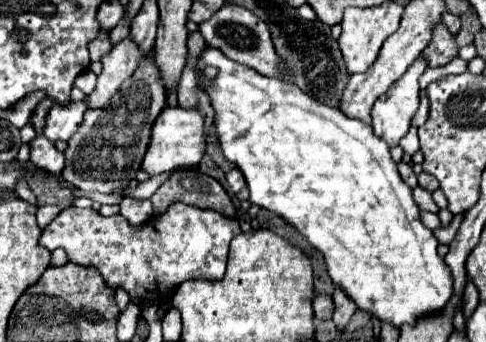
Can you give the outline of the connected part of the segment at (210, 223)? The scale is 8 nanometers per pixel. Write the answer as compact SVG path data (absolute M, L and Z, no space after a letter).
M183 202L171 204L163 214L155 214L153 218L149 218L147 222L143 222L139 226L133 226L121 214L101 216L93 208L81 210L81 208L69 206L55 220L51 220L47 224L39 242L47 250L63 248L69 256L69 262L73 262L73 264L79 264L85 268L95 268L103 276L103 280L109 288L113 288L113 290L123 288L129 294L129 298L139 300L141 304L153 302L153 304L161 306L163 302L171 302L177 286L183 284L185 280L209 280L209 282L221 280L225 274L229 242L237 234L241 234L239 220L227 218L215 210L203 210L197 206L183 204Z

